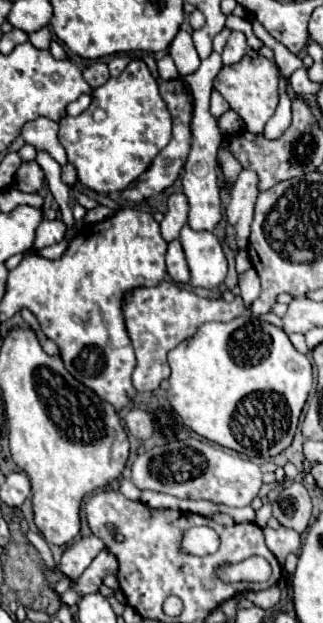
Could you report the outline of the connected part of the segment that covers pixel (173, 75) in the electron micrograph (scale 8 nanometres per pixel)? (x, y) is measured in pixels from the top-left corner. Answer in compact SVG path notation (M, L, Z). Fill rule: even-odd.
M165 55L165 57L161 57L157 61L157 71L159 71L159 77L163 81L169 81L169 79L177 79L179 77L179 73L177 73L177 69L173 65L173 59L169 55Z

